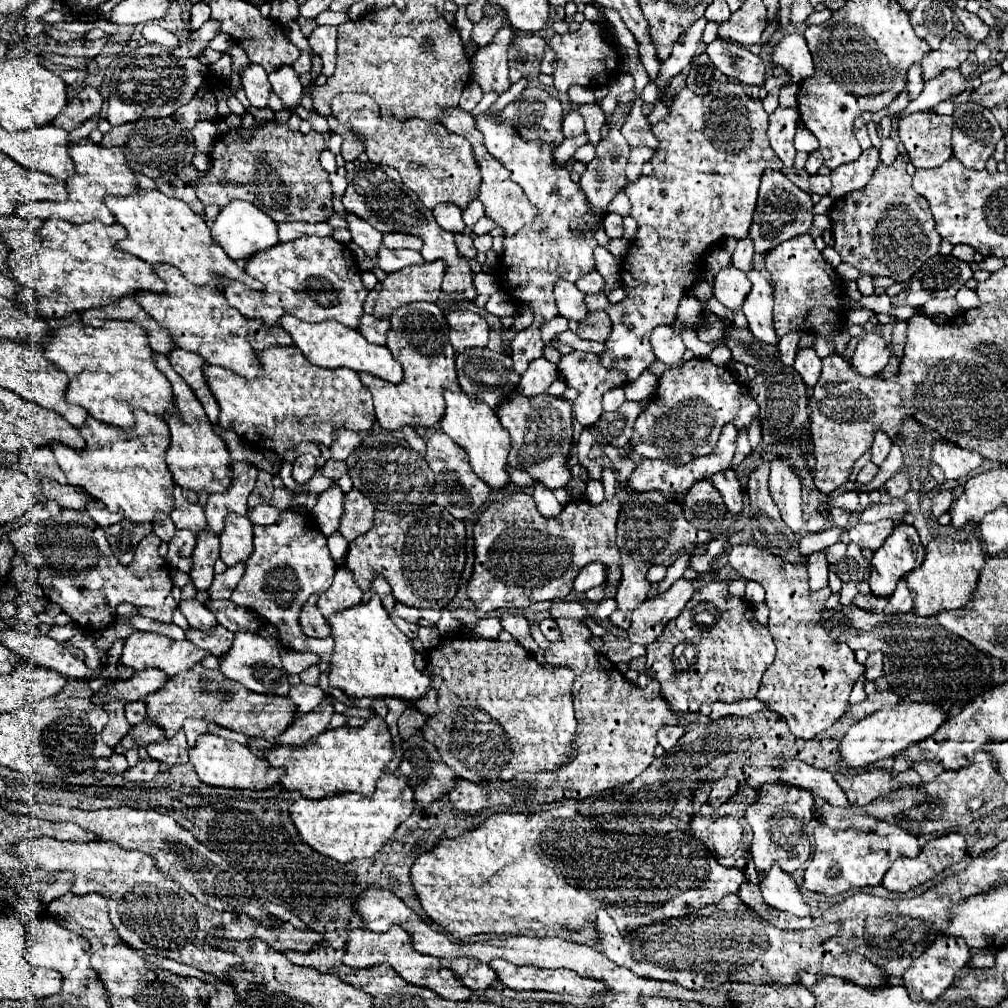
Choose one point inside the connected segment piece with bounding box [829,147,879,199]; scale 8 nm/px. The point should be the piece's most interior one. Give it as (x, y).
(855, 175)

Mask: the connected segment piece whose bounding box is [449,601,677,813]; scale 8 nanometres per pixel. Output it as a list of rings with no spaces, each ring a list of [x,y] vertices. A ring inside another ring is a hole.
[[[557,601],[551,605],[549,613],[559,625],[561,639],[549,643],[549,649],[545,649],[545,661],[551,665],[569,665],[575,671],[573,705],[577,715],[577,733],[573,741],[573,757],[563,765],[563,769],[521,773],[511,781],[471,783],[459,779],[455,781],[455,789],[449,793],[449,801],[455,809],[477,813],[495,805],[545,805],[563,799],[585,799],[617,785],[625,785],[643,773],[655,759],[653,749],[657,745],[655,735],[659,727],[665,723],[677,725],[677,715],[661,699],[659,683],[655,679],[649,681],[649,687],[641,689],[629,683],[603,653],[591,647],[593,635],[585,625],[589,613],[579,601]]]

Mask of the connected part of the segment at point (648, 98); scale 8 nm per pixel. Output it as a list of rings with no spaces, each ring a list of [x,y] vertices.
[[[647,83],[647,87],[641,91],[641,101],[643,101],[643,105],[645,103],[655,105],[659,101],[659,85],[649,85]]]

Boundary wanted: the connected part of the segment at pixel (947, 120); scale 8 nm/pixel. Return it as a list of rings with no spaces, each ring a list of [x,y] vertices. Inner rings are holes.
[[[919,111],[899,117],[899,139],[915,167],[939,167],[951,157],[953,117]]]

